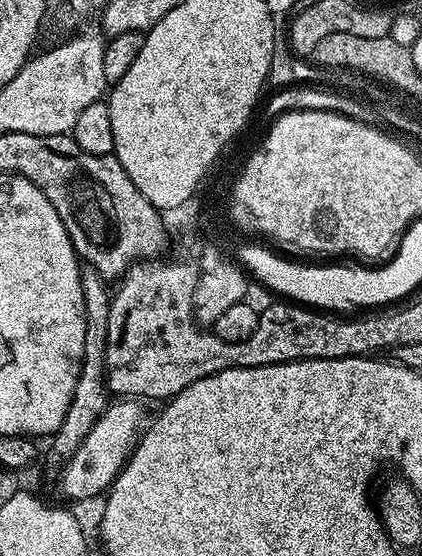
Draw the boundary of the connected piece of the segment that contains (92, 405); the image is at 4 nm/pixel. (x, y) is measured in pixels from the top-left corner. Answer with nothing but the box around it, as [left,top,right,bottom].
[50,266,112,458]

